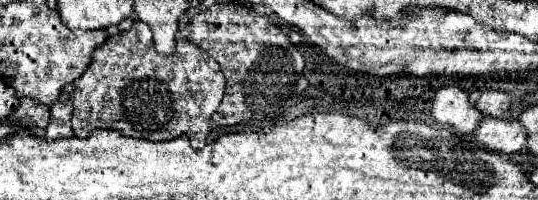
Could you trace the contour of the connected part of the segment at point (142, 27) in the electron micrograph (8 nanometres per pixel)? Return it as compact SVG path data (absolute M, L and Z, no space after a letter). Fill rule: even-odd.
M135 21L127 33L119 33L109 37L103 45L99 45L85 73L73 81L75 91L69 93L69 101L73 105L71 125L75 137L89 137L95 129L119 131L125 137L147 139L147 141L167 141L173 137L187 135L193 147L203 147L209 135L209 119L219 107L225 91L225 77L217 65L209 57L209 53L195 47L189 39L179 35L175 55L161 55L153 49L151 29L143 21Z

